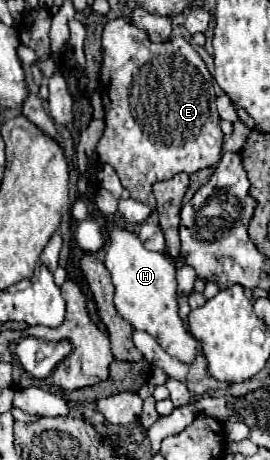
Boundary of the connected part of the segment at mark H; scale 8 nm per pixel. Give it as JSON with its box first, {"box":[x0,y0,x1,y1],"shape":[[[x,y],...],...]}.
{"box":[106,223,202,365],"shape":[[[106,223],[108,245],[106,245],[106,269],[112,273],[112,283],[116,287],[114,305],[120,317],[124,317],[134,329],[150,333],[158,345],[176,357],[178,361],[192,365],[194,359],[202,353],[202,341],[186,329],[184,321],[178,315],[176,301],[176,267],[164,253],[148,251],[142,241],[114,223]]]}

